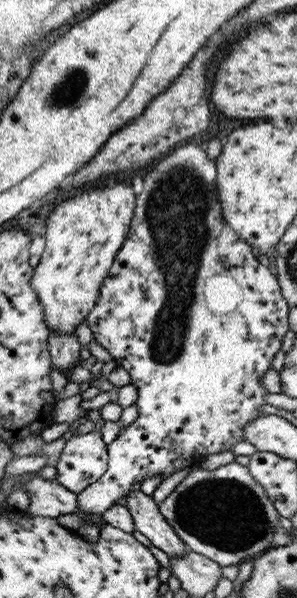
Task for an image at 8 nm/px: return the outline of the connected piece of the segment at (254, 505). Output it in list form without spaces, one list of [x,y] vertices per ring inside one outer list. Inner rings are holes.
[[[236,462],[218,466],[213,470],[191,468],[190,472],[175,486],[175,489],[157,504],[165,522],[175,535],[186,545],[188,550],[199,553],[220,567],[238,565],[243,561],[253,560],[271,546],[273,533],[280,530],[279,516],[264,489],[251,477],[248,467]]]

